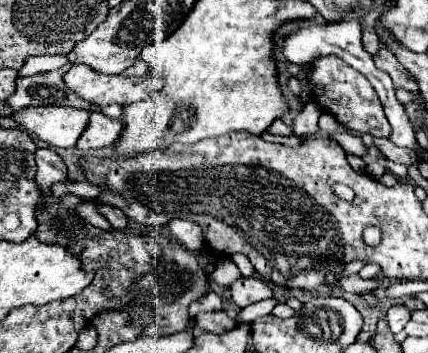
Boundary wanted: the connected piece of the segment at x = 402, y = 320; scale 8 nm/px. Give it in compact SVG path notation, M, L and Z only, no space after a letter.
M396 304L396 306L392 306L392 308L386 312L386 318L388 318L390 330L396 334L396 332L400 332L400 330L406 326L406 322L410 320L410 310L408 310L406 306L402 306L402 304Z

